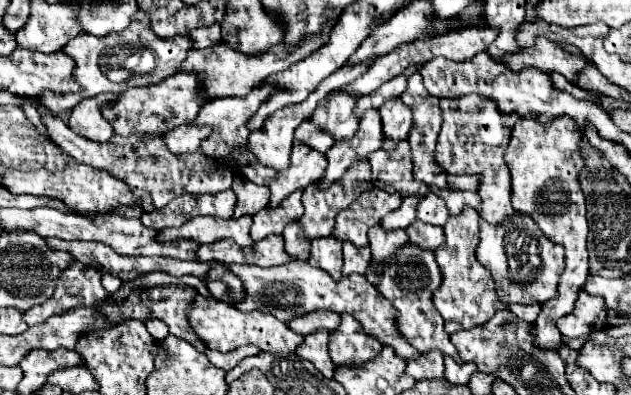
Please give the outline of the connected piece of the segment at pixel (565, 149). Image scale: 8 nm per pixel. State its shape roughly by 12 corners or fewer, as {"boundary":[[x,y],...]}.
{"boundary":[[567,115],[521,117],[505,163],[513,209],[565,247],[559,295],[535,343],[557,319],[589,277],[583,133]]}

